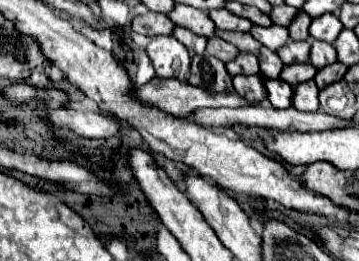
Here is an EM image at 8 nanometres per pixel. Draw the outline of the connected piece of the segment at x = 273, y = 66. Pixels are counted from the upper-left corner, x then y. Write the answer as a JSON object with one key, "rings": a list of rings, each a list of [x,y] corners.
{"rings":[[[261,47],[261,51],[259,51],[259,67],[261,67],[261,75],[263,77],[267,77],[267,79],[279,79],[279,73],[281,73],[281,69],[285,67],[283,65],[283,61],[279,59],[279,55],[277,53],[273,53],[273,51],[269,51],[267,47]]]}

